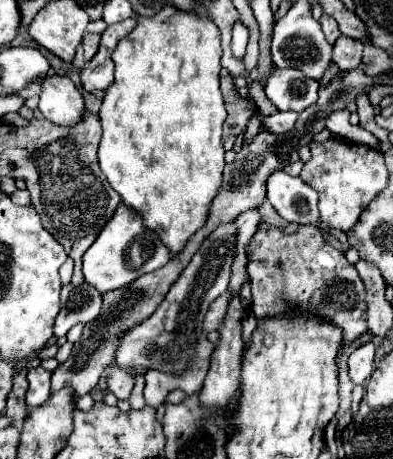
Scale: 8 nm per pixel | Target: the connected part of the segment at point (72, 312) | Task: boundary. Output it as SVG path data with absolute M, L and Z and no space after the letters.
M81 283L79 287L75 285L65 285L61 289L61 311L55 321L55 337L65 337L71 327L77 323L89 325L99 317L101 311L101 293L89 285Z

